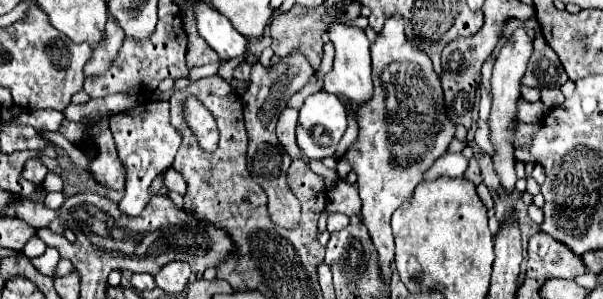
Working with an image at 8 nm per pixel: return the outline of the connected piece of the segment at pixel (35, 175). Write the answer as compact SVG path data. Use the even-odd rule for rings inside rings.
M40 157L28 159L28 161L24 163L24 169L22 169L22 177L24 177L26 181L32 181L34 185L42 185L46 173L48 173L48 169L46 169L46 165L42 163Z

